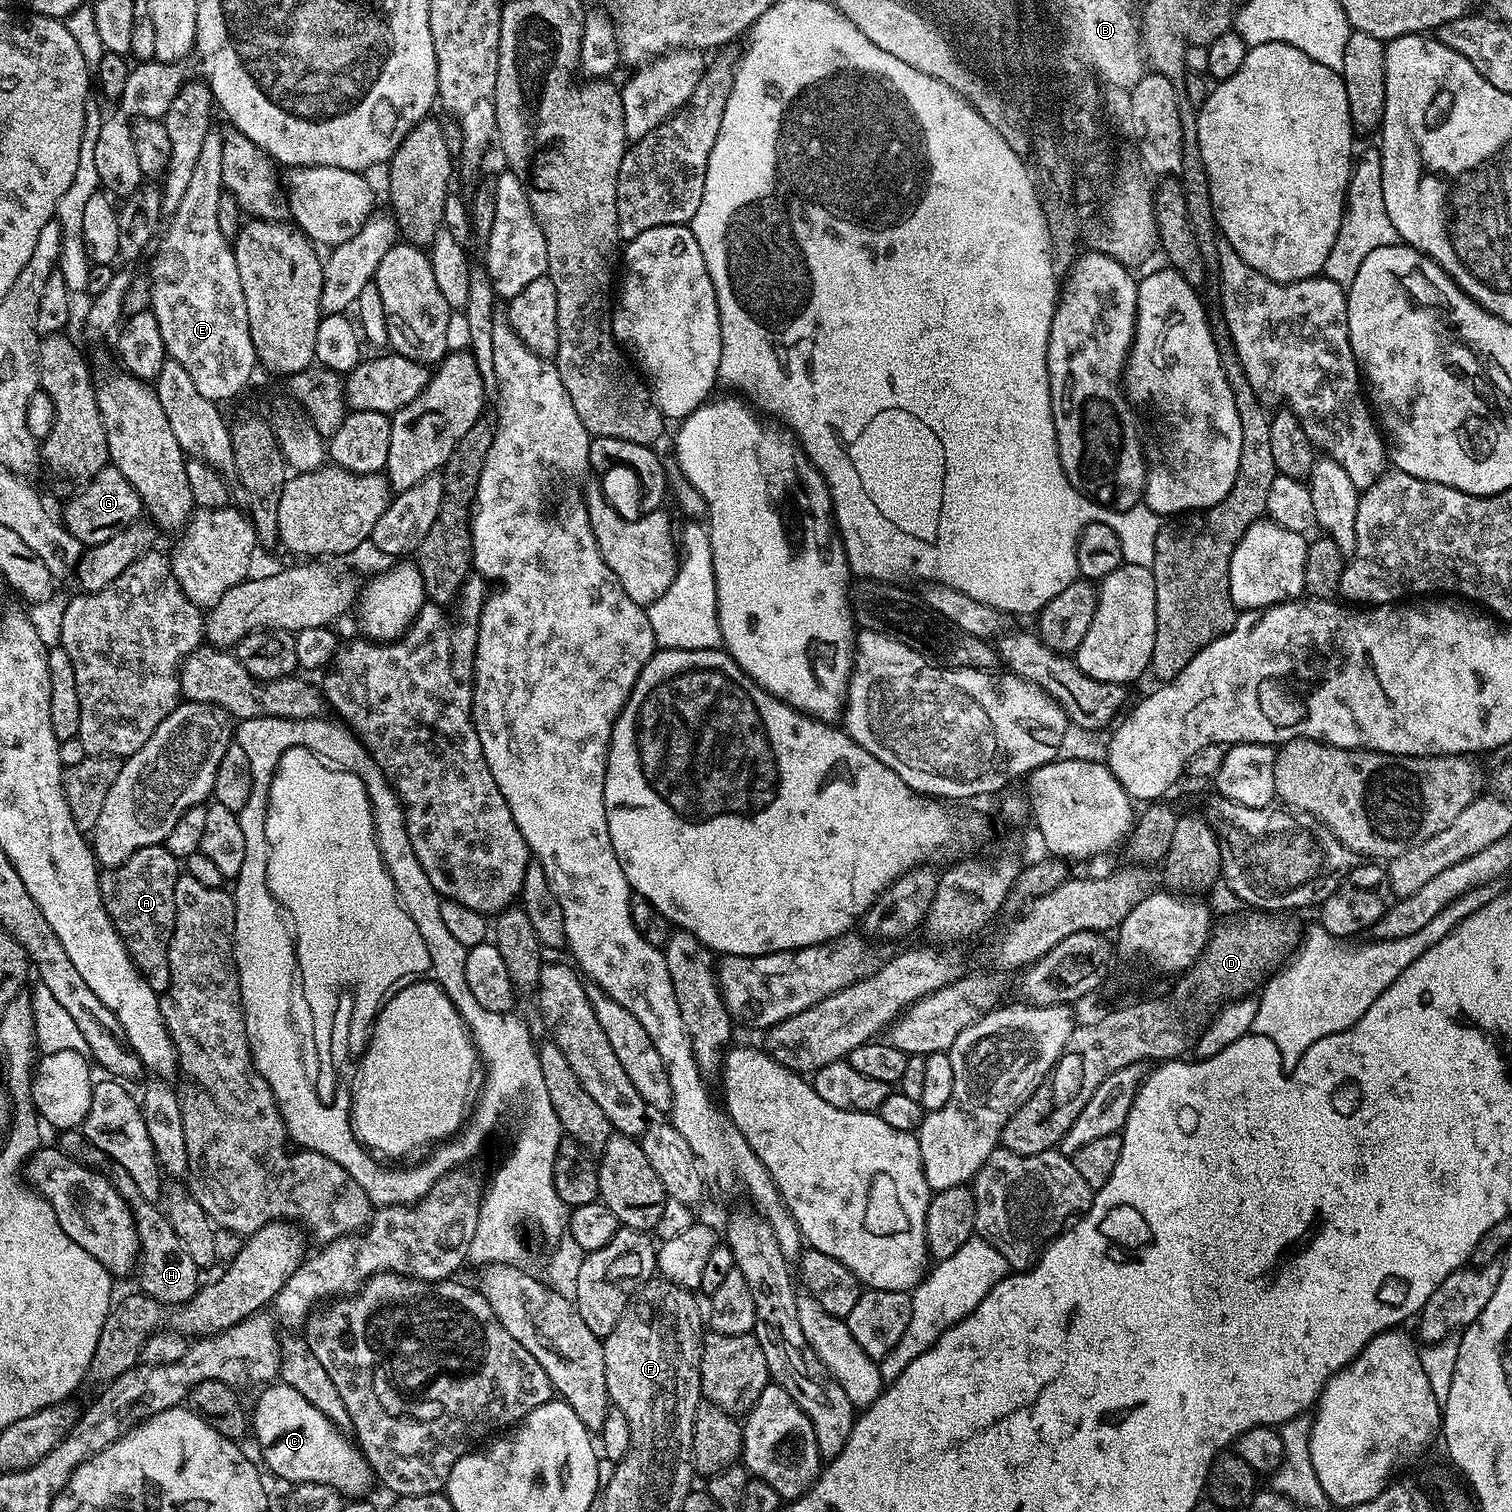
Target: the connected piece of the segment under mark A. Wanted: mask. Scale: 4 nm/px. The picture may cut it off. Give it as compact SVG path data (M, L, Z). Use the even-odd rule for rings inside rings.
M155 844L138 850L125 864L105 871L100 877L100 893L104 896L106 910L124 939L132 961L158 994L167 993L172 985L168 951L176 929L174 890L180 875L181 861L172 856L164 844Z

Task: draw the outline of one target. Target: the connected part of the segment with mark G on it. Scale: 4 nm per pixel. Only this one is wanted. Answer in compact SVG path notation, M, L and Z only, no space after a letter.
M107 467L79 489L80 492L64 508L62 523L68 532L85 546L93 546L113 538L123 528L130 527L142 516L140 495L117 468Z

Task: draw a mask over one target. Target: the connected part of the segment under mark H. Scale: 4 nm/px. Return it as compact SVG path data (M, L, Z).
M61 1131L59 1133L58 1147L80 1164L85 1164L93 1172L100 1172L102 1175L111 1179L112 1185L122 1194L122 1198L132 1210L132 1217L136 1219L136 1229L140 1235L140 1255L138 1257L138 1276L140 1272L139 1291L150 1297L151 1300L157 1300L161 1306L179 1306L192 1299L201 1287L202 1276L201 1269L197 1268L194 1258L186 1254L186 1246L174 1234L174 1226L170 1226L167 1215L153 1201L142 1198L138 1186L134 1186L134 1178L126 1174L126 1169L118 1166L110 1154L105 1154L103 1150L98 1150L90 1138L84 1136L83 1131Z

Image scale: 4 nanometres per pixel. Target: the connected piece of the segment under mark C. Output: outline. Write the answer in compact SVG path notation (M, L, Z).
M273 1382L263 1389L264 1392L256 1400L256 1410L250 1414L250 1428L256 1432L256 1440L260 1443L260 1452L268 1463L268 1468L276 1476L289 1480L289 1485L325 1484L345 1498L364 1498L374 1485L374 1473L367 1460L351 1443L344 1441L345 1433L330 1422L320 1410L310 1406L298 1390L283 1382Z

